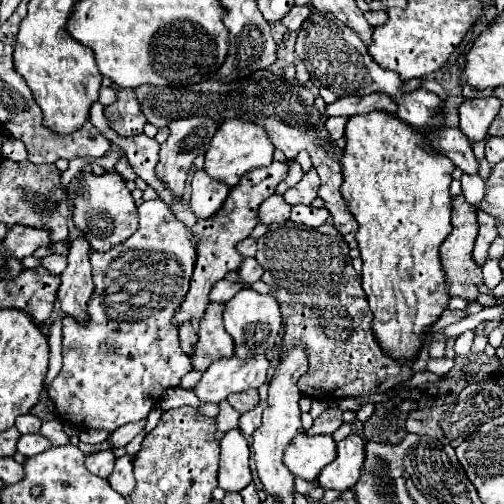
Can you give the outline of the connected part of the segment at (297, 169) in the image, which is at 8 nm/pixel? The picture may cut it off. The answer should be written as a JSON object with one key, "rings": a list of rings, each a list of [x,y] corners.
{"rings":[[[289,160],[287,164],[289,164],[289,172],[283,178],[283,182],[277,186],[277,194],[285,194],[285,190],[293,188],[303,178],[303,170],[301,170],[301,166],[299,166],[297,160]]]}

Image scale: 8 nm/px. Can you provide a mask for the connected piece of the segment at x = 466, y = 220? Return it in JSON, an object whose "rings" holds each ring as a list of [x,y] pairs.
{"rings":[[[455,196],[451,200],[451,206],[453,206],[453,212],[451,212],[451,222],[453,222],[453,232],[445,238],[445,242],[441,244],[441,264],[443,264],[443,270],[445,270],[445,276],[447,276],[447,284],[449,284],[449,294],[451,296],[459,296],[459,298],[465,298],[469,302],[473,302],[479,292],[477,292],[477,282],[483,282],[483,274],[481,274],[481,268],[473,262],[471,258],[471,252],[473,252],[473,244],[475,244],[475,238],[477,238],[477,212],[475,212],[475,206],[471,206],[465,196]]]}

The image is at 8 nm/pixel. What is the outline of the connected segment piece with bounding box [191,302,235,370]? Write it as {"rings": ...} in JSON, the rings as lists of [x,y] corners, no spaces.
{"rings":[[[211,302],[199,324],[199,342],[193,354],[193,368],[207,370],[217,358],[229,358],[235,352],[231,334],[223,326],[223,308],[221,302]]]}

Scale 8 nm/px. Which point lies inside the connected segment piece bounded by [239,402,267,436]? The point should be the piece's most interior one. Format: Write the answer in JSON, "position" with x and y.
{"position":[249,422]}

